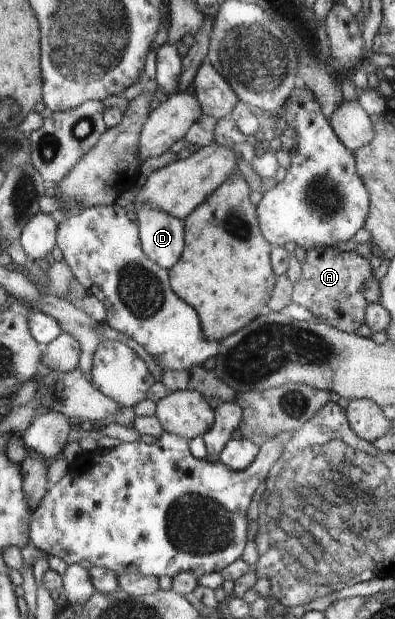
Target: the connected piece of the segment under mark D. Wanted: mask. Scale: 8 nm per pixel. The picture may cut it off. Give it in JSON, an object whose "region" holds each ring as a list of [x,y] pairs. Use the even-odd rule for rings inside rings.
{"region":[[[150,205],[140,207],[135,213],[143,253],[160,269],[170,270],[183,256],[185,243],[183,222]]]}

